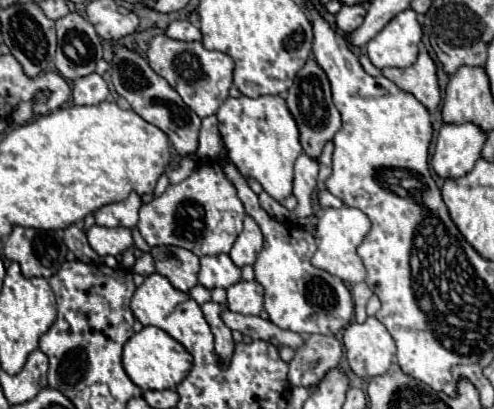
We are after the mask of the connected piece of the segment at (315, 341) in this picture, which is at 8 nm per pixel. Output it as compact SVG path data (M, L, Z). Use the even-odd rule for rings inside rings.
M307 334L303 346L295 350L293 360L289 362L287 380L291 386L313 388L331 368L339 366L341 356L343 344L335 336Z

